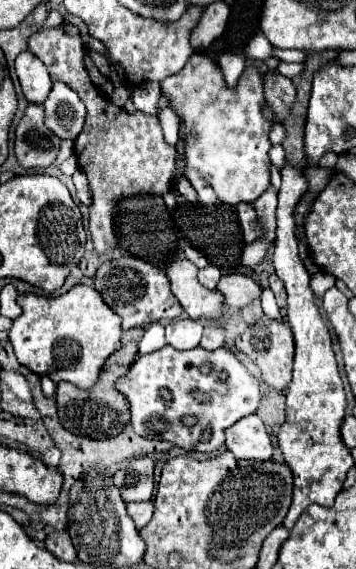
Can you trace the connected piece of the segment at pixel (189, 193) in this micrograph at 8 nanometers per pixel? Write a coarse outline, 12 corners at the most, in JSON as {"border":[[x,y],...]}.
{"border":[[185,177],[177,181],[177,191],[187,201],[197,203],[197,193]]}

